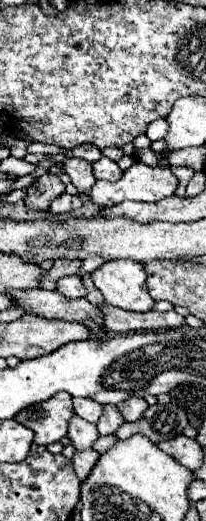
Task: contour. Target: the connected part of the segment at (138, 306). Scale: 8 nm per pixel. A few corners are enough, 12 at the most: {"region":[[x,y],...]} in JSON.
{"region":[[108,261],[92,279],[108,305],[140,313],[156,301],[138,261]]}

